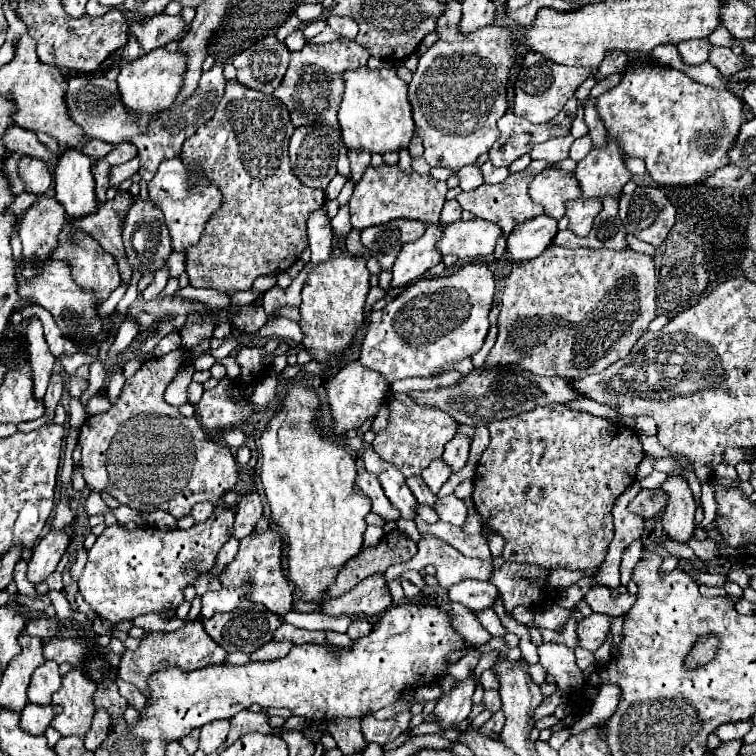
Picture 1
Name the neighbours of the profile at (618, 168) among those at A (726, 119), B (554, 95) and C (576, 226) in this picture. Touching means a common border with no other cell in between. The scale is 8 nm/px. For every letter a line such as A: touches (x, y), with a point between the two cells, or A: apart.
A: touches (617, 143)
B: apart
C: touches (590, 199)

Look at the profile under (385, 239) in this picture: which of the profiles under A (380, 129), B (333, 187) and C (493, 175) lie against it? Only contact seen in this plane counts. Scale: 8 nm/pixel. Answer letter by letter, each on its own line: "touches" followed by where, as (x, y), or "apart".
A: apart
B: apart
C: apart

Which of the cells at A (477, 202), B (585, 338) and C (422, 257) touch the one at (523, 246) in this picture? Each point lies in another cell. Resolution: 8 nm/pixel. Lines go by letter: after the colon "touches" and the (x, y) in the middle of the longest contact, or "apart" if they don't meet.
A: touches (523, 221)
B: touches (534, 257)
C: apart

